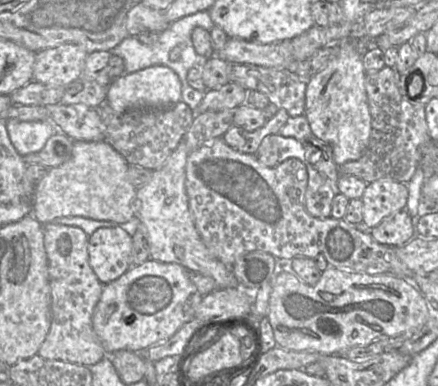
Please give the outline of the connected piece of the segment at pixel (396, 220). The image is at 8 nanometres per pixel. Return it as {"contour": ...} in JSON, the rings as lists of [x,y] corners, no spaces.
{"contour":[[[406,209],[385,218],[372,228],[370,234],[378,243],[392,247],[402,246],[417,235],[412,217]]]}

